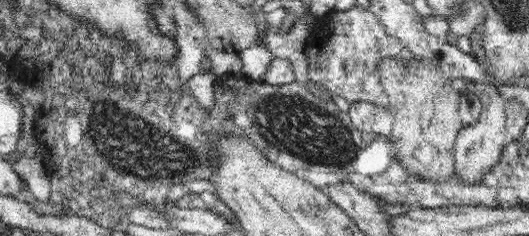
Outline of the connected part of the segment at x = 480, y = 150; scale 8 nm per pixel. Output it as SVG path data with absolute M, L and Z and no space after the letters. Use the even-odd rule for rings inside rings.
M490 85L481 88L483 104L480 118L471 125L463 126L456 136L456 176L459 184L476 186L481 184L490 172L492 166L498 165L501 150L509 141L505 121L505 100L498 95L498 91Z

